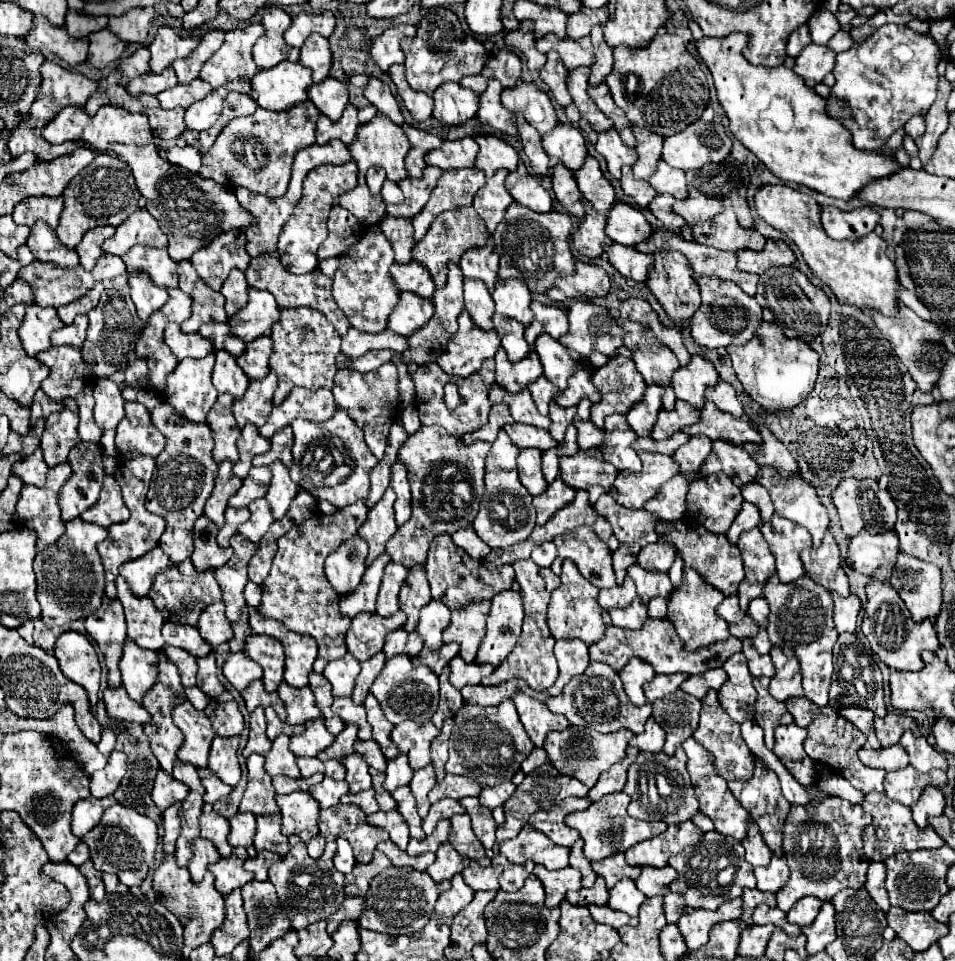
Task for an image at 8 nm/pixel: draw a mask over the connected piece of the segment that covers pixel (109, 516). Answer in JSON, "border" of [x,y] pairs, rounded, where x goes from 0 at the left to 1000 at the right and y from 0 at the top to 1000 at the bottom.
{"border":[[[109,494],[105,519],[84,538],[105,548],[115,548],[117,544],[126,544],[136,538],[136,530],[128,521],[128,509],[117,494]]]}

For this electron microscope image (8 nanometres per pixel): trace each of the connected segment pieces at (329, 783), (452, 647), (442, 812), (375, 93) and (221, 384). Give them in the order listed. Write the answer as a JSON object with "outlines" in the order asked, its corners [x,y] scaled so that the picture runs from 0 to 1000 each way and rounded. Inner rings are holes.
{"outlines":[[[[339,809],[337,815],[333,815],[325,821],[325,827],[335,836],[335,842],[350,840],[360,825],[364,825],[362,813],[350,813],[346,809]]],[[[477,668],[464,670],[459,677],[442,677],[442,682],[438,686],[434,686],[436,692],[446,692],[450,694],[457,702],[463,698],[465,692],[469,692],[471,688],[481,681],[482,672]],[[459,696],[459,698],[457,698]]],[[[463,831],[463,834],[454,836],[454,838],[450,840],[448,850],[442,854],[444,867],[446,867],[446,869],[452,869],[457,856],[459,856],[461,852],[471,852],[473,848],[480,848],[480,846],[486,846],[486,840],[484,840],[477,831]]],[[[387,80],[385,88],[381,93],[381,99],[400,120],[404,120],[415,130],[423,130],[423,122],[421,122],[421,116],[417,111],[417,105],[404,86],[400,86],[394,80]]],[[[226,365],[226,380],[222,388],[222,399],[228,409],[241,409],[245,415],[251,415],[262,394],[258,394],[255,386],[247,380],[247,374],[237,365]]]]}

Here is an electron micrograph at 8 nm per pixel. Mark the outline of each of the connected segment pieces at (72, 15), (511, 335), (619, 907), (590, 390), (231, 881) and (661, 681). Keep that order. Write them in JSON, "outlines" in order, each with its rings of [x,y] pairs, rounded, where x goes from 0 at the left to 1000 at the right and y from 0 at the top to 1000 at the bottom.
{"outlines":[[[[71,11],[69,16],[69,32],[84,41],[84,39],[92,39],[98,32],[105,32],[113,26],[113,18],[96,18],[96,16],[86,16],[82,11]]],[[[517,328],[517,344],[526,353],[526,361],[532,369],[532,376],[540,378],[555,367],[553,357],[549,355],[549,340],[540,332],[530,332],[526,328]]],[[[651,915],[643,921],[643,925],[639,925],[637,944],[664,954],[664,952],[668,952],[668,944],[672,942],[674,935],[676,935],[676,931],[672,931],[672,927],[668,927],[668,923],[662,915]]],[[[605,386],[605,390],[597,392],[595,405],[591,409],[586,409],[580,417],[588,424],[597,424],[597,421],[605,421],[607,415],[612,415],[612,413],[616,413],[620,419],[626,419],[626,415],[628,415],[626,405],[620,401],[614,386]]],[[[253,881],[245,883],[239,894],[230,894],[228,900],[220,900],[220,908],[224,911],[226,917],[226,927],[232,931],[239,931],[243,925],[253,923],[255,919],[264,917],[264,911],[253,902],[255,896],[260,894],[258,886]]],[[[687,702],[681,711],[674,713],[674,721],[676,721],[676,727],[681,732],[685,732],[687,727],[693,727],[697,725],[702,719],[708,719],[712,715],[714,709],[718,709],[720,702]]]]}

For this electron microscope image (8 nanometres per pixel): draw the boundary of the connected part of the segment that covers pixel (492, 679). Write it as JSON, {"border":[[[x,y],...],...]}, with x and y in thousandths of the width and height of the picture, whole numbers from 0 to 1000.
{"border":[[[545,582],[545,584],[536,586],[536,590],[540,594],[540,605],[545,609],[545,621],[547,621],[547,630],[549,630],[547,657],[545,657],[542,669],[536,675],[536,680],[528,686],[526,692],[521,692],[517,696],[517,700],[513,704],[505,707],[505,713],[521,713],[521,711],[528,711],[534,707],[549,707],[559,719],[572,719],[584,707],[584,692],[582,692],[582,684],[578,680],[582,665],[578,663],[578,659],[574,655],[572,634],[574,634],[576,617],[586,609],[586,600],[580,598],[576,592],[563,590],[557,582]]]}

